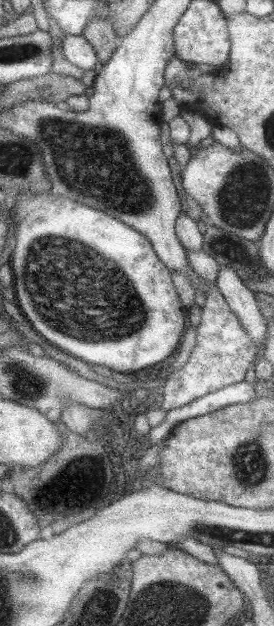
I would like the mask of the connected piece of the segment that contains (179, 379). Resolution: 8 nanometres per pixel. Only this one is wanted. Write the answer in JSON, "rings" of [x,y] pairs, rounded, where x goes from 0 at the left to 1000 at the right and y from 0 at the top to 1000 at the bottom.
{"rings":[[[792,455],[752,460],[752,481],[737,494],[737,511],[719,522],[719,546],[686,578],[599,609],[599,628],[577,650],[613,658],[737,636],[766,626],[788,626],[891,609],[905,588],[934,575],[934,553],[905,537],[898,524],[869,505],[839,495],[832,482],[803,470]]]}

